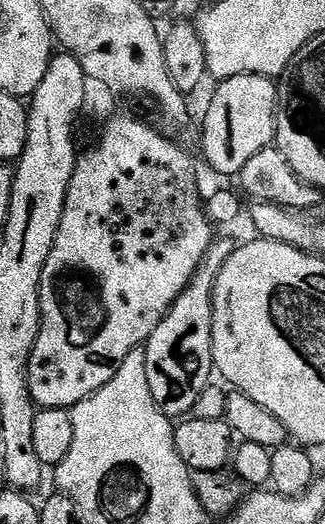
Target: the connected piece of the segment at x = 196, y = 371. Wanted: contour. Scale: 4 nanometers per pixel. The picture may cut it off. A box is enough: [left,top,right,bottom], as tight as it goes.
[144,238,234,417]

